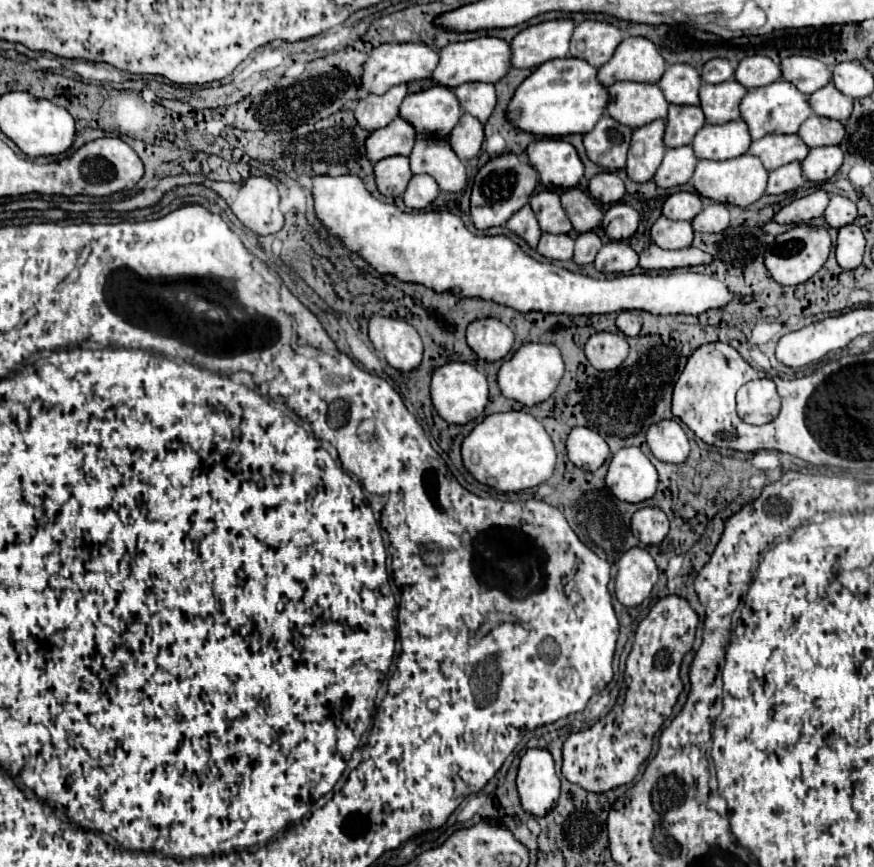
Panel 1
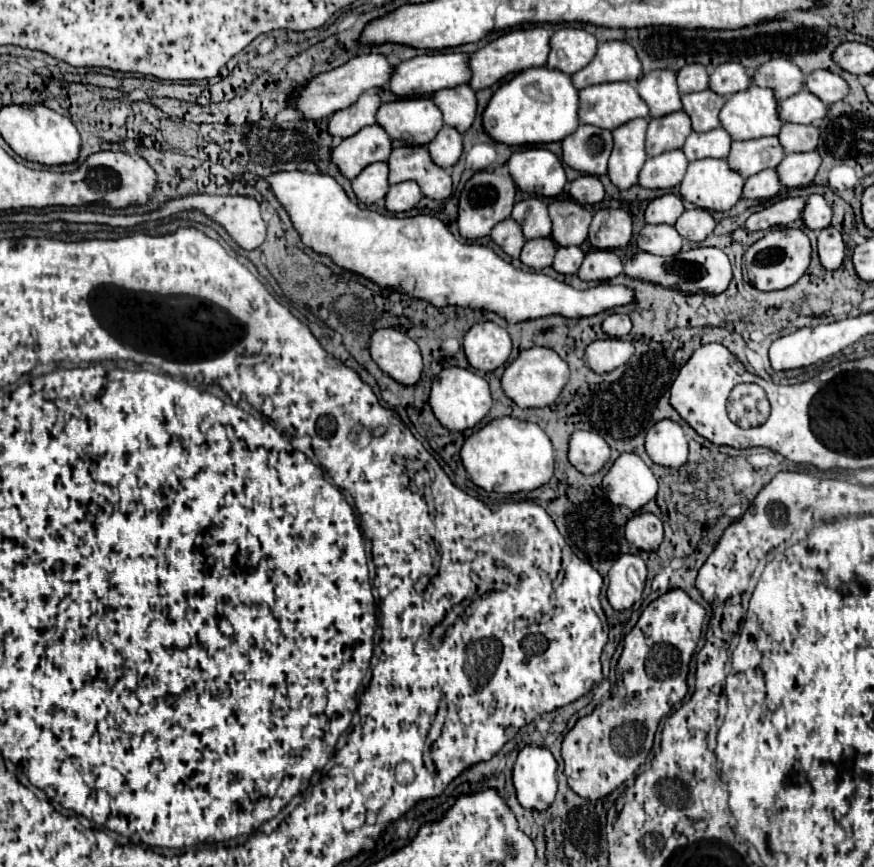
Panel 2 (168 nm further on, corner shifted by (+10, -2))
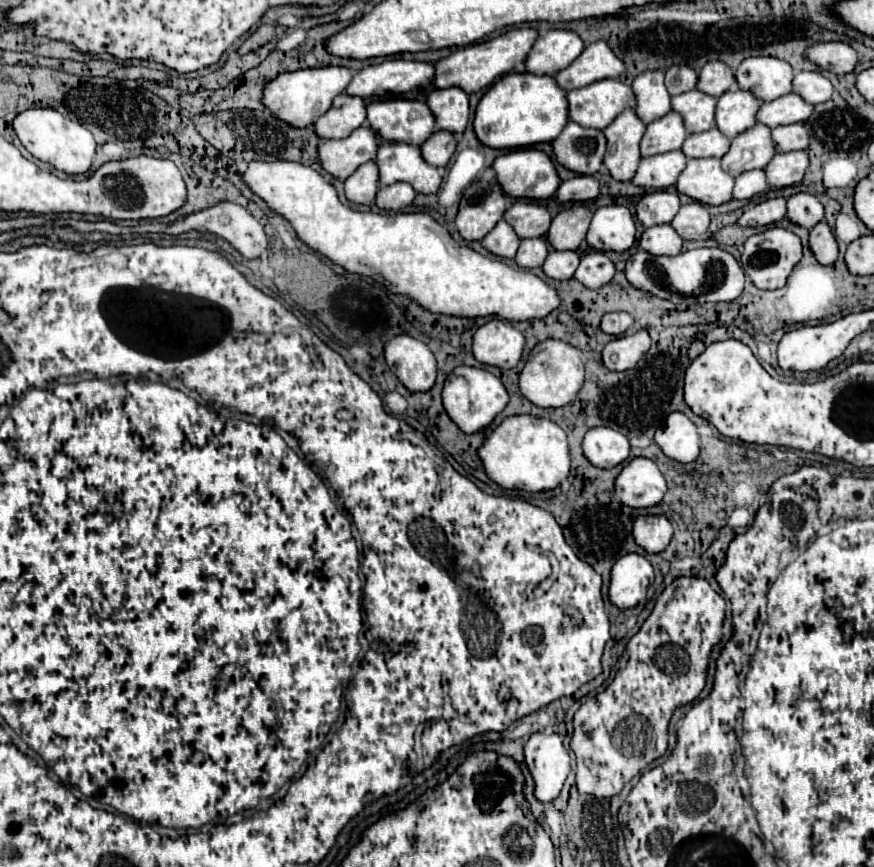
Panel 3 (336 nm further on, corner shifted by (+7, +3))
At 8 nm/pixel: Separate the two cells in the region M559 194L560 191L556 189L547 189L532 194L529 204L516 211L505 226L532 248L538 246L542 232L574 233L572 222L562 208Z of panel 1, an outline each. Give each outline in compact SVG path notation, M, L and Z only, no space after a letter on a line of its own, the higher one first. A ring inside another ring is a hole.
M547 189L534 193L531 196L529 205L533 213L536 213L537 221L543 232L553 234L574 233L572 222L568 214L562 208L560 191Z
M529 204L521 207L508 221L505 226L509 231L514 232L522 238L528 246L535 248L538 246L539 239L542 236L542 229L533 213L532 206Z

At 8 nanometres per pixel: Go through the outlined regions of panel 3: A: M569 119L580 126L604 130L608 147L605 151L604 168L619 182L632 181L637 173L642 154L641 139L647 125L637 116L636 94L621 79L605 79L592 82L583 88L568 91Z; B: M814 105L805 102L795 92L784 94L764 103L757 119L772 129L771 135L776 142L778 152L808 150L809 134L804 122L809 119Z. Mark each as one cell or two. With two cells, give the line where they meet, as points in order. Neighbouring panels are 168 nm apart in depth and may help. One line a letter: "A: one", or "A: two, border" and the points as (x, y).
A: two, border (635, 109), (623, 109), (603, 129)
B: two, border (803, 123), (779, 124), (772, 129)

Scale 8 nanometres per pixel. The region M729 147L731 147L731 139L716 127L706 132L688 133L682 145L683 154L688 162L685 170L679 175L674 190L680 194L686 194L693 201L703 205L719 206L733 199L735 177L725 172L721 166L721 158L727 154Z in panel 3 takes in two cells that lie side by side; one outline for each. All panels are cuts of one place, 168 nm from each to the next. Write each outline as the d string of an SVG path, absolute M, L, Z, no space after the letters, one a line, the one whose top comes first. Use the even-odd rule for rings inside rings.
M716 127L696 134L688 133L683 142L682 150L687 159L695 158L723 158L731 147L731 139Z
M720 158L688 159L674 190L703 205L719 206L733 199L735 177L721 166Z

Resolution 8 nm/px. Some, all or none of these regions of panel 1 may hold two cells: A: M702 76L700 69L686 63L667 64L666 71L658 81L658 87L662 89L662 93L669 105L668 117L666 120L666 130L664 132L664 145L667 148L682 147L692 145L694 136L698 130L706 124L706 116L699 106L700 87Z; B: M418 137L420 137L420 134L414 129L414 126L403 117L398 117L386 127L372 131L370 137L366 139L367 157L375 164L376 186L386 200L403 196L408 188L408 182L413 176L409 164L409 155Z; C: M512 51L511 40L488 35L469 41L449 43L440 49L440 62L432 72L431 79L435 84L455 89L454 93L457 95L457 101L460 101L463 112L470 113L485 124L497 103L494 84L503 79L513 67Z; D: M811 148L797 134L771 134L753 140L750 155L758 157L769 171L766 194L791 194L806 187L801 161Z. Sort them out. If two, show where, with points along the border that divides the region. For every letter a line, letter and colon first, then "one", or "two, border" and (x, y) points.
A: two, border (671, 104), (685, 104), (698, 106)
B: two, border (408, 156), (400, 154), (385, 156), (375, 164)
C: two, border (493, 84), (483, 81), (468, 81), (454, 88)
D: two, border (800, 162), (797, 160), (787, 162), (769, 172)

